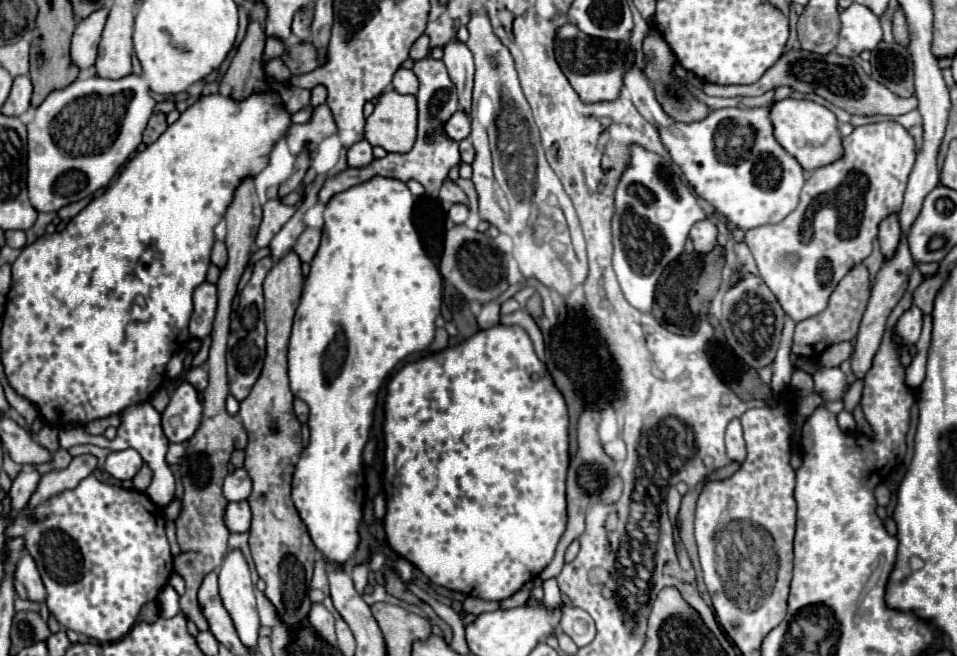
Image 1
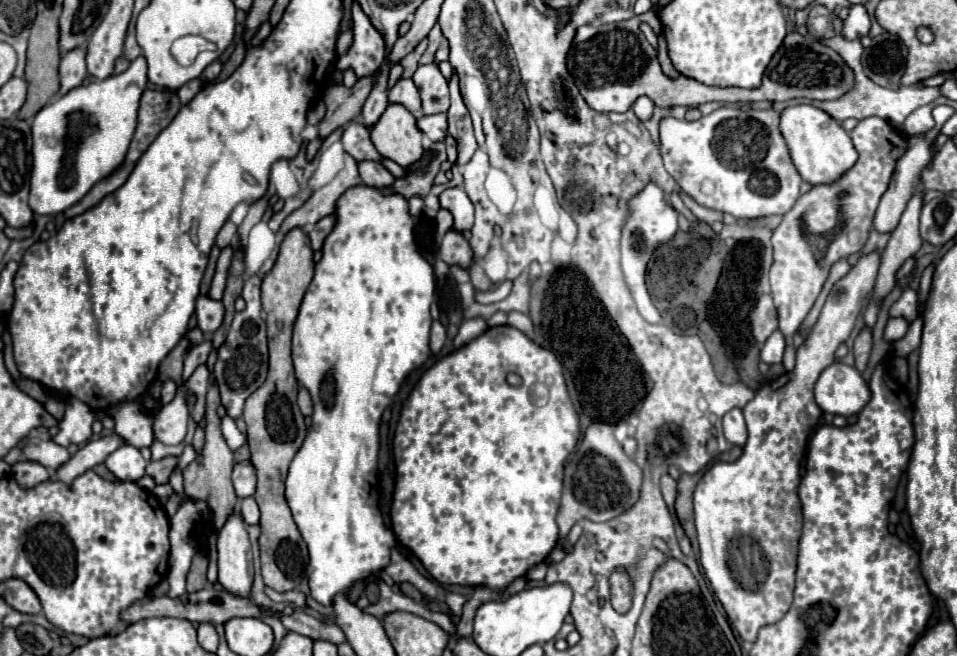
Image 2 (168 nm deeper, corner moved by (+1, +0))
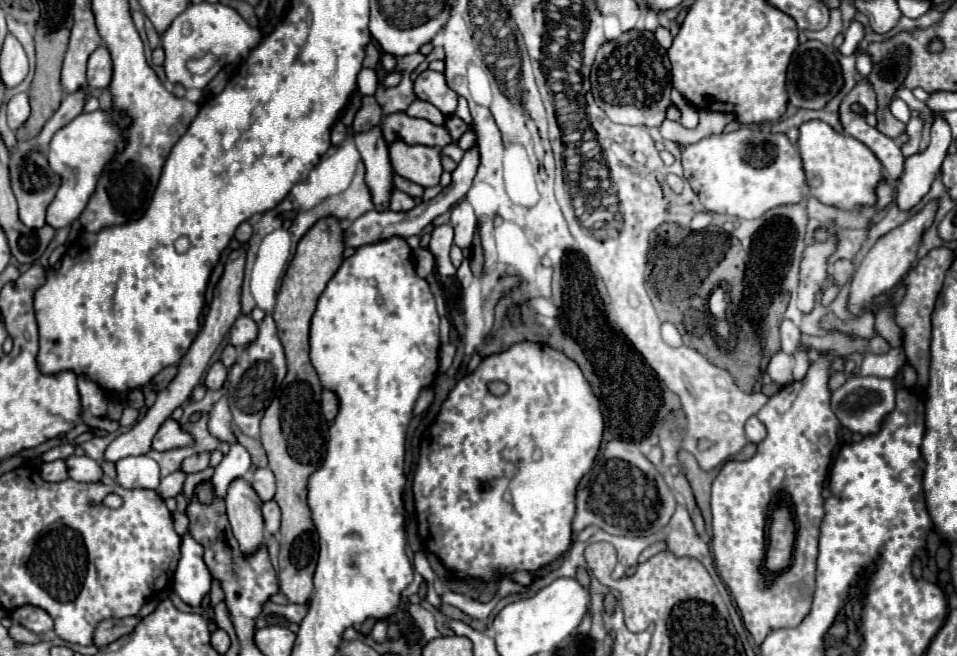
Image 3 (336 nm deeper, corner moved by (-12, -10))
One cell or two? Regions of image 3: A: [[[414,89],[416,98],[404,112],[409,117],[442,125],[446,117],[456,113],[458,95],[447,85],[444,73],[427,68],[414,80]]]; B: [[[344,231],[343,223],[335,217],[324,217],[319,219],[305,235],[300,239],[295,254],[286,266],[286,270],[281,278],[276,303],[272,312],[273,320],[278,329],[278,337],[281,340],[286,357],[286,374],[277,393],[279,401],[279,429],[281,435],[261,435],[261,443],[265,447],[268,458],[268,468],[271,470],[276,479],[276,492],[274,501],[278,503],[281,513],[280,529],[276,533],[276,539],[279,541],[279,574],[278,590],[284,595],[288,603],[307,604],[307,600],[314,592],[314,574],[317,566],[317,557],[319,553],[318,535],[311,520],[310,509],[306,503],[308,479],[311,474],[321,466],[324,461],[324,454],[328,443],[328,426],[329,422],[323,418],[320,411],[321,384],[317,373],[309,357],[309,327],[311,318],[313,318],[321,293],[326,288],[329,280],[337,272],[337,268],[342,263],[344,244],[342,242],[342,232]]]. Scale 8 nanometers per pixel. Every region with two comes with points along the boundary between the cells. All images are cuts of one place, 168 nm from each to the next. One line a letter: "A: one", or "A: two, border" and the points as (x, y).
A: two, border (416, 98), (418, 97), (430, 102), (445, 118)
B: one

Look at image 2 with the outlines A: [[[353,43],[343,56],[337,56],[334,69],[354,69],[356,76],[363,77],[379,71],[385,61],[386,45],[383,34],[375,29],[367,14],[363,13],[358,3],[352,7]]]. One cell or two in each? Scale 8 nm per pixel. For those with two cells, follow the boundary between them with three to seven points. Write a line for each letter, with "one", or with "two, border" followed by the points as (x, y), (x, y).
A: one

